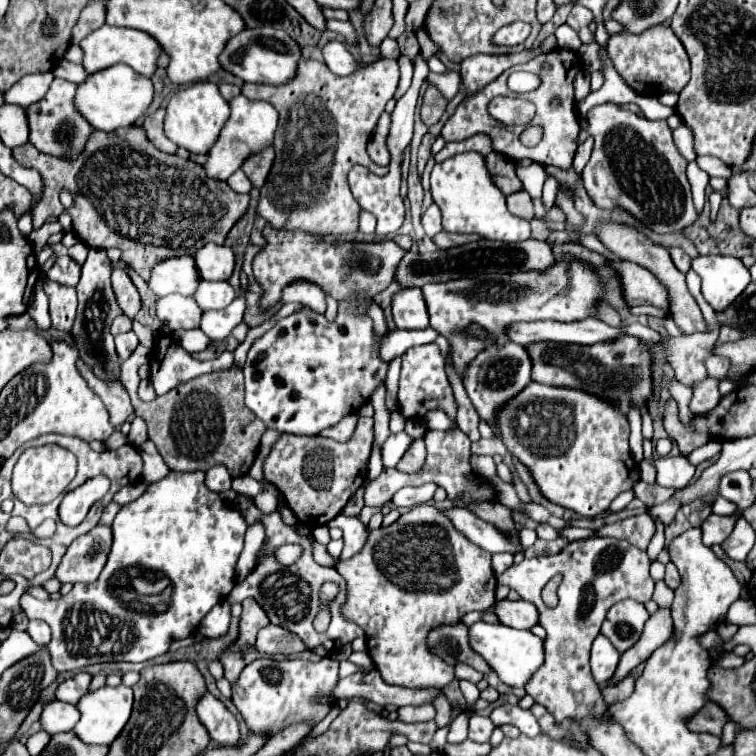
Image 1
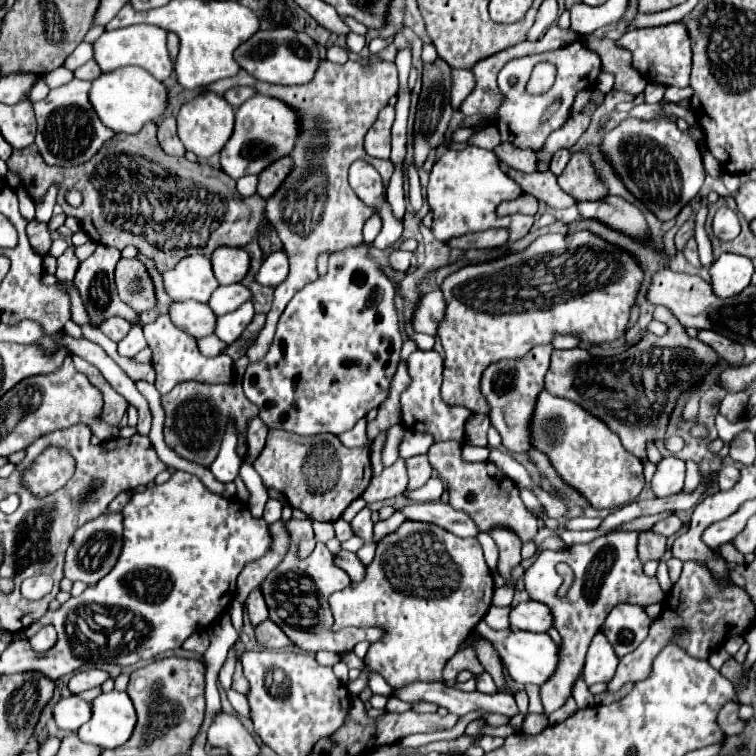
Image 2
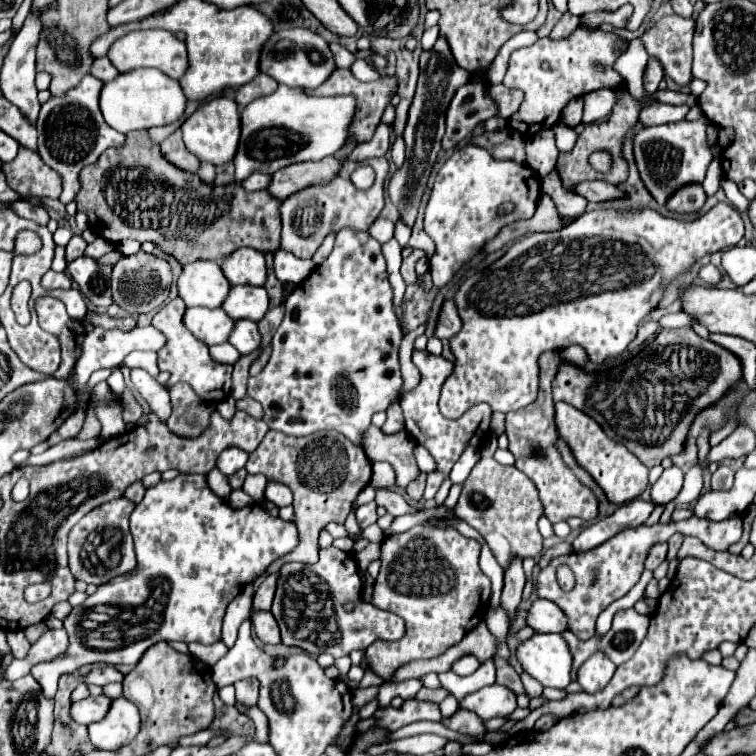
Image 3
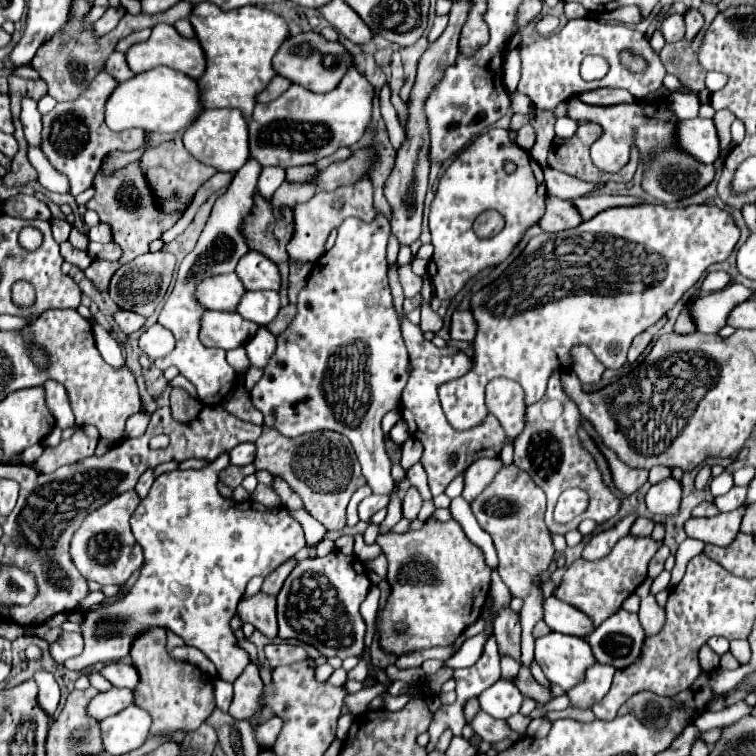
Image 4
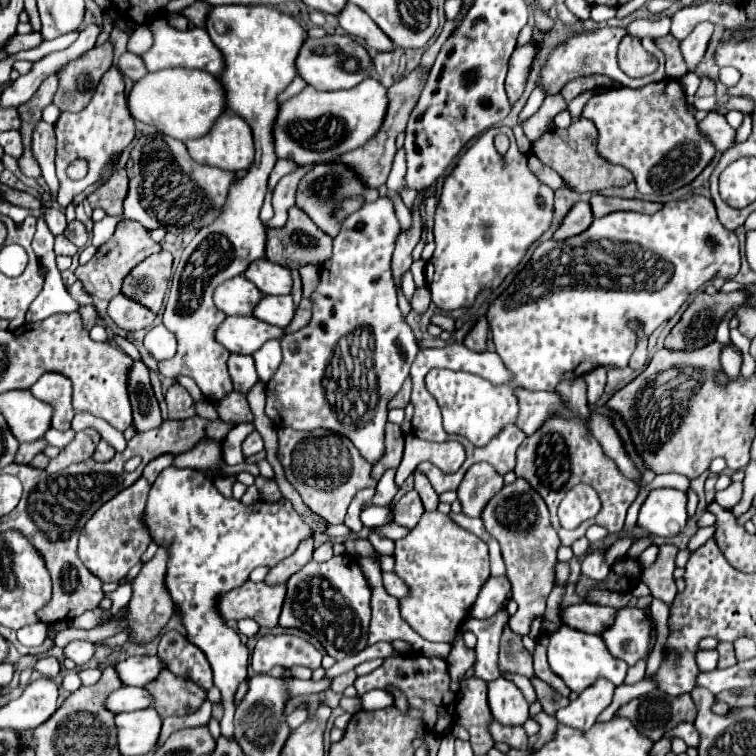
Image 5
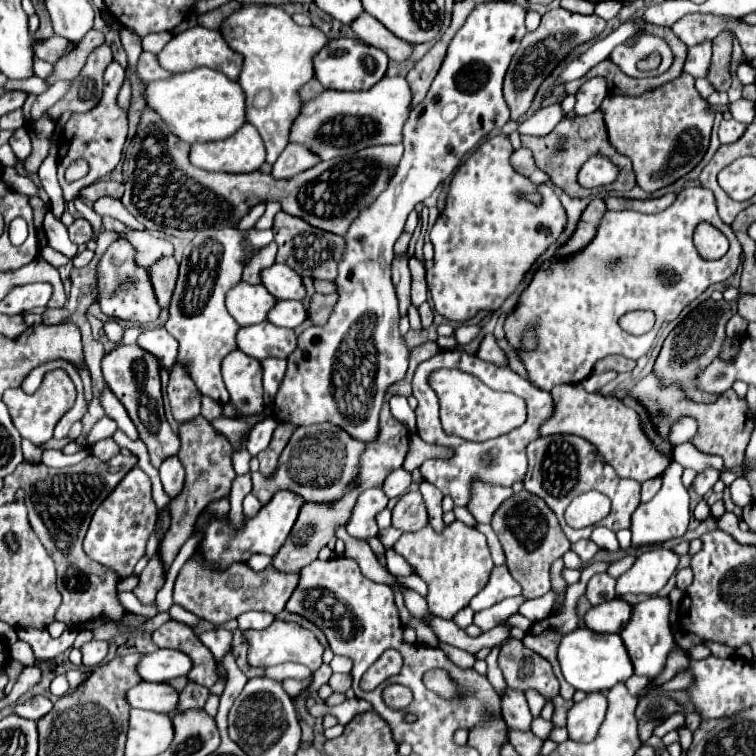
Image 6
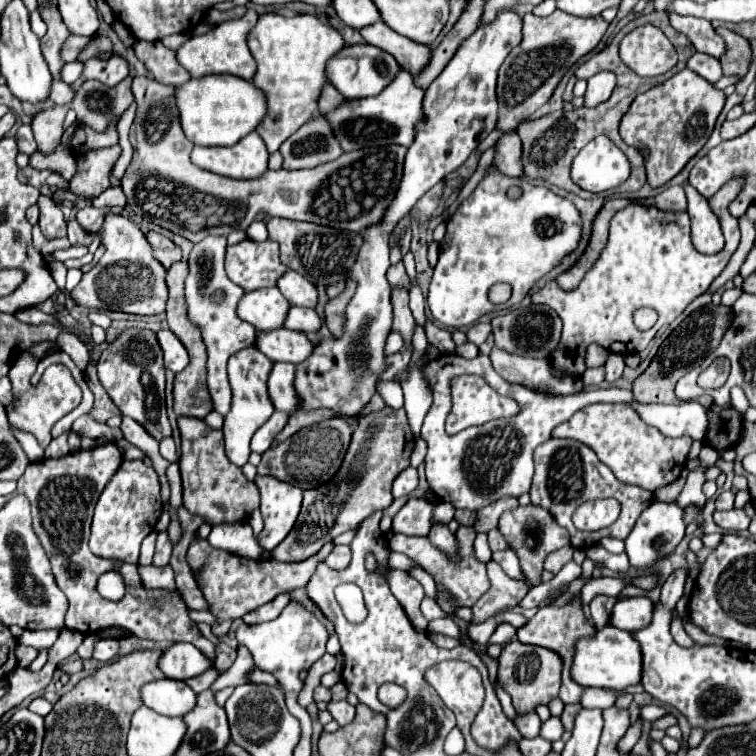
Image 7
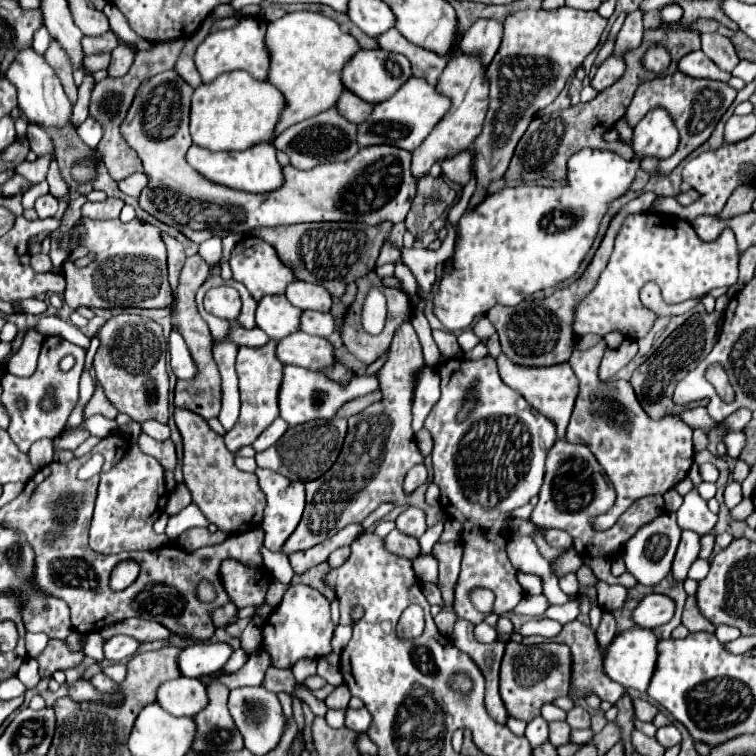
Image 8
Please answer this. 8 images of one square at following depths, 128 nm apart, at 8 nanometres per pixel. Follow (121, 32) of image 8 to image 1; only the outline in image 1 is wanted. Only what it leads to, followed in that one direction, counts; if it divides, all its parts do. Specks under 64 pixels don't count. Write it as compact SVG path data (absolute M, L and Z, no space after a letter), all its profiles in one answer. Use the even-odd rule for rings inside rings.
M60 60L56 64L56 68L52 68L52 74L56 78L62 78L62 80L68 80L68 82L74 82L74 84L80 84L88 76L80 64L72 64L68 60Z

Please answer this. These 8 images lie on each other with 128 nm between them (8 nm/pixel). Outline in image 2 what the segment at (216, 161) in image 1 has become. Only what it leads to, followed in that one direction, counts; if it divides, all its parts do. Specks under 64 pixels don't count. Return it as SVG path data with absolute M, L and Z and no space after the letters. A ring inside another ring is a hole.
M262 94L248 98L242 106L238 106L234 132L228 144L224 144L224 148L220 150L220 170L238 180L244 174L258 174L274 160L288 156L298 140L296 122L296 112L284 102Z

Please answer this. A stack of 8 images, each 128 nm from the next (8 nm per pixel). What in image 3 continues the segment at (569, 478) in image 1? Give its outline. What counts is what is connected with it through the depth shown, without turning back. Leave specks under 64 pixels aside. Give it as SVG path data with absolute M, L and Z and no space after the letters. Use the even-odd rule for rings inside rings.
M556 402L556 430L560 432L560 440L564 440L580 468L584 468L594 482L604 490L610 504L624 504L628 500L638 498L646 486L648 486L648 468L624 448L618 440L612 440L596 420L580 412L578 408L572 408L570 404Z

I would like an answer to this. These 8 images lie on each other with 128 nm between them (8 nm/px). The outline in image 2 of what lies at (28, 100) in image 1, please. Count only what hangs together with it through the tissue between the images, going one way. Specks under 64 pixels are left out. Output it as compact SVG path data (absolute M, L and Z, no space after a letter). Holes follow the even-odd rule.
M38 78L34 84L32 84L32 88L28 90L28 100L30 102L38 102L38 100L44 100L46 96L48 96L48 86L46 86L46 82L42 80L42 78Z

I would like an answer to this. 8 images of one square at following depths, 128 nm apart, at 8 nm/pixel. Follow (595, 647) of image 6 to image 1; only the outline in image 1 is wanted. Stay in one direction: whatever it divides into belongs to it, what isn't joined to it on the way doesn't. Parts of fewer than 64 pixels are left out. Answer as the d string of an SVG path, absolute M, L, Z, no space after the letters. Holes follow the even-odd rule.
M478 620L468 626L468 640L470 648L474 648L474 652L480 654L486 664L498 674L498 678L508 686L524 686L544 662L544 642L530 630L516 630L504 624L486 624Z

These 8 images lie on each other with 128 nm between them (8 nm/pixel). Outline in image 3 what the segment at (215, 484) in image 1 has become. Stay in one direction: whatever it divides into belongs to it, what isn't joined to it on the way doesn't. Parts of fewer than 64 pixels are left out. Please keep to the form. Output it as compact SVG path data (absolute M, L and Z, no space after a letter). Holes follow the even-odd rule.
M230 396L217 404L217 410L225 420L230 420L236 412L236 400ZM228 448L228 452L222 452L222 454L218 456L216 468L218 468L224 476L230 476L230 474L234 474L236 470L244 468L246 460L248 460L248 454L246 454L244 450L240 450L240 448Z

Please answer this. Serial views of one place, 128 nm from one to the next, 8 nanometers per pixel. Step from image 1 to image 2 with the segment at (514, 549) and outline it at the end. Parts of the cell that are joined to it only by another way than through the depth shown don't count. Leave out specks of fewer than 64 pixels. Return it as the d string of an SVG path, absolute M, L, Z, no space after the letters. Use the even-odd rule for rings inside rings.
M444 502L410 504L402 512L410 520L438 524L460 538L476 538L480 534L480 528L476 528L474 520L466 512L454 510L450 504L444 504Z

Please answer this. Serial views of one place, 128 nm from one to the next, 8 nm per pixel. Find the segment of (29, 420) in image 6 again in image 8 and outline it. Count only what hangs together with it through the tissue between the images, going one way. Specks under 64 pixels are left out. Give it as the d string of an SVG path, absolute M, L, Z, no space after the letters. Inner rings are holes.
M28 332L24 338L24 344L16 352L16 356L10 358L6 370L14 376L32 376L32 372L36 370L36 358L38 358L42 340L44 340L44 336L40 336L36 332ZM40 438L32 444L30 452L28 452L32 464L36 470L40 470L42 466L46 466L48 462L54 460L54 446L52 446L52 440L50 438Z

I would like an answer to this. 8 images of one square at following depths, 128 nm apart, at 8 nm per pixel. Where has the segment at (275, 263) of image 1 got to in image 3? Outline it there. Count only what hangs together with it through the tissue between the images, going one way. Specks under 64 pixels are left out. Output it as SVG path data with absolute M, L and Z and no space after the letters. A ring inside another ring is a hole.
M412 250L412 254L410 254L410 256L406 256L406 258L402 260L402 268L400 268L400 272L402 272L402 278L404 278L404 282L406 282L406 284L414 284L414 282L416 282L414 264L416 264L416 260L418 260L418 258L422 257L426 257L425 252L422 252L422 250Z

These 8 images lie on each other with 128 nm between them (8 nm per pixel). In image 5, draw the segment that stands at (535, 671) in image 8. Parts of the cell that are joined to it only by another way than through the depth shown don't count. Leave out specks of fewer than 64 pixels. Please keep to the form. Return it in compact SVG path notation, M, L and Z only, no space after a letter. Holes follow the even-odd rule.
M508 624L504 626L502 638L500 638L500 670L502 672L516 672L526 678L534 676L532 656L522 646L522 636L514 634L508 628Z

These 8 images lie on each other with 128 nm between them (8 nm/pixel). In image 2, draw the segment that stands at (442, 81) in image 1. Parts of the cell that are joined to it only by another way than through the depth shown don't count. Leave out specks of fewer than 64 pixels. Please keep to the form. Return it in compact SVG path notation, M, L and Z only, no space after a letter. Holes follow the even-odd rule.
M452 70L450 98L452 98L452 108L454 110L458 110L458 106L472 92L472 88L474 88L474 76L472 76L470 70Z

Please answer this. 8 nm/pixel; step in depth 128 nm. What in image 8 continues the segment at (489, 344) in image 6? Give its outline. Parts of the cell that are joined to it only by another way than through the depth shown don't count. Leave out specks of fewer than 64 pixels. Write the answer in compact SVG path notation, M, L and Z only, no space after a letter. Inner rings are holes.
M504 352L498 354L496 364L498 364L500 378L510 388L520 392L528 400L530 406L534 406L538 412L548 416L556 424L558 438L564 438L564 432L566 432L572 408L574 408L574 400L578 396L578 380L576 380L576 374L572 372L572 366L568 362L564 362L564 364L548 366L548 368L528 368L528 366L512 364L512 360L508 360L508 356L504 356Z

